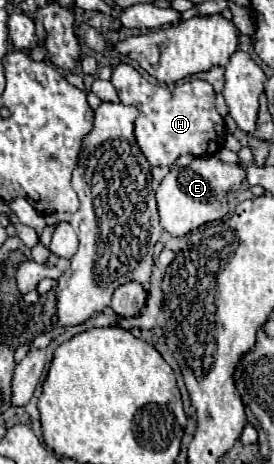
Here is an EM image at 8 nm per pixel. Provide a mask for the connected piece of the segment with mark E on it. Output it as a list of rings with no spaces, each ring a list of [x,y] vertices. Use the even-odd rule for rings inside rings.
[[[198,157],[186,167],[172,167],[156,189],[160,225],[176,235],[188,235],[192,229],[218,221],[228,213],[228,197],[242,185],[244,171],[238,165],[220,163],[216,157]]]

